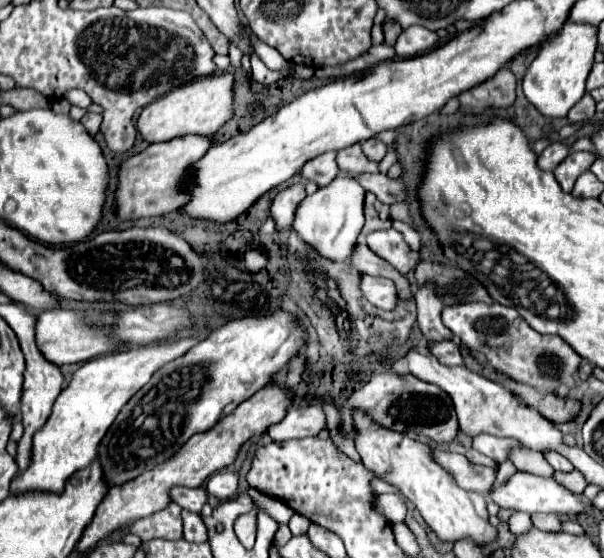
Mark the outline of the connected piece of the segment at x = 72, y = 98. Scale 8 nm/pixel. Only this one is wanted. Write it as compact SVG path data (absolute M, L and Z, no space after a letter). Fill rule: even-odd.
M70 90L64 95L64 98L71 105L81 108L88 108L92 104L91 98L83 90Z

